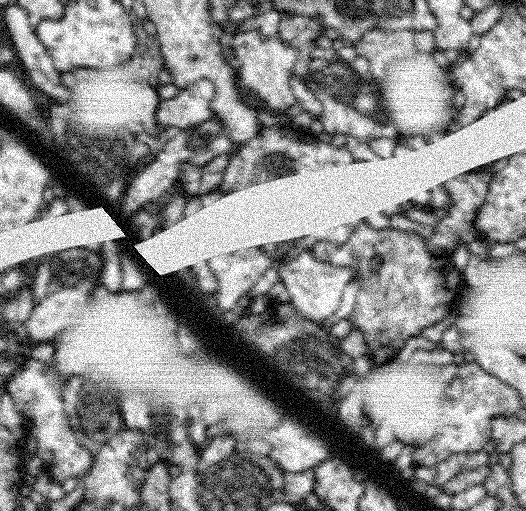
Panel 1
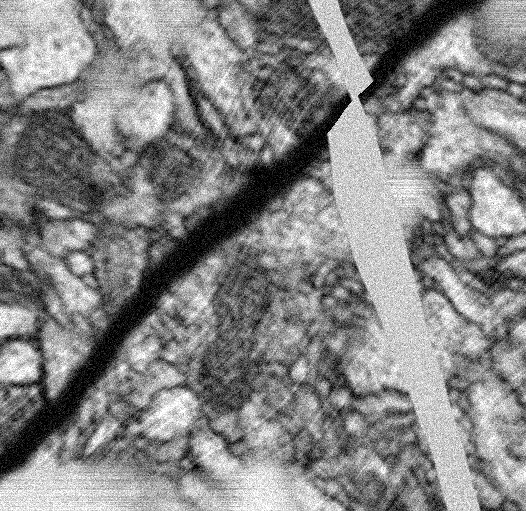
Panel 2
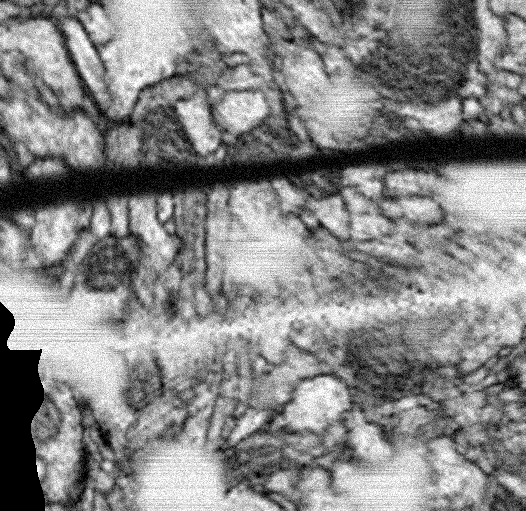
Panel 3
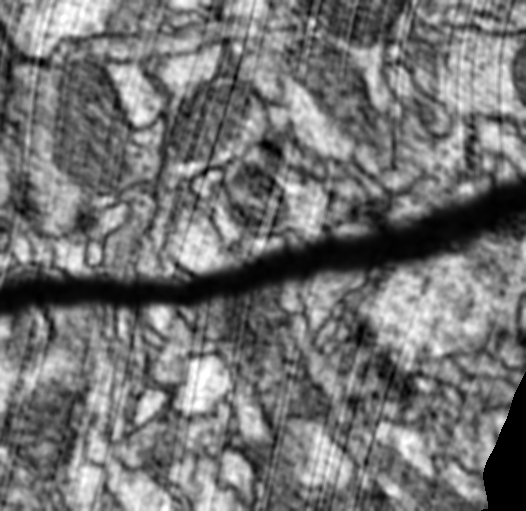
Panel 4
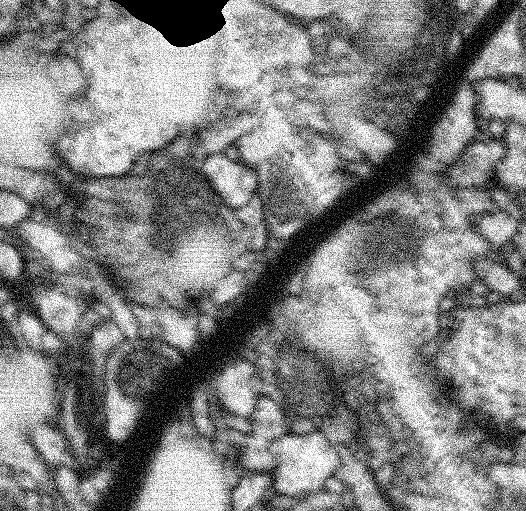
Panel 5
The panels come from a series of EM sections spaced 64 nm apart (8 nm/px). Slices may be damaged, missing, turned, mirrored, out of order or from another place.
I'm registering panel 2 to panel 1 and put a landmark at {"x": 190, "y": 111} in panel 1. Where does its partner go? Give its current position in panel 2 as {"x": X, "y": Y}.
{"x": 150, "y": 125}

